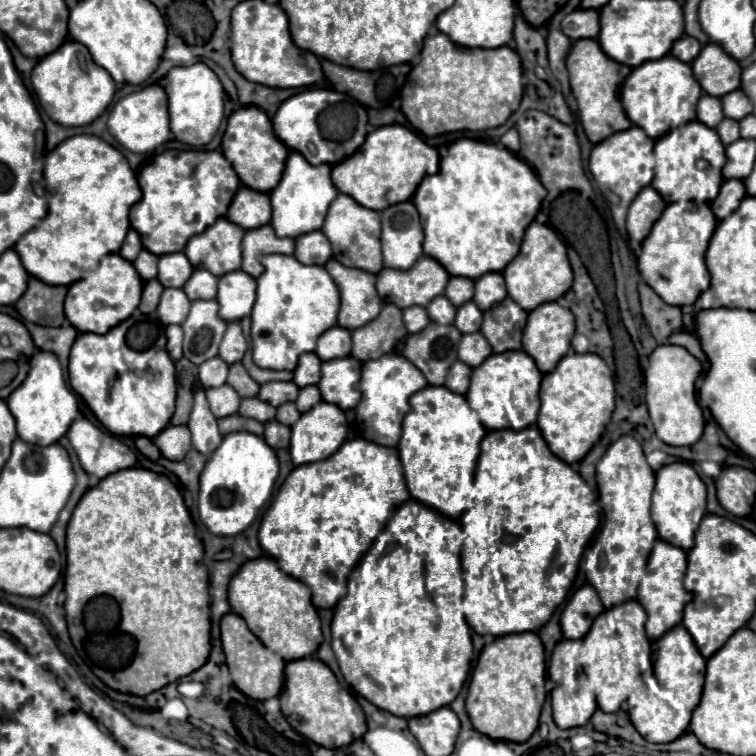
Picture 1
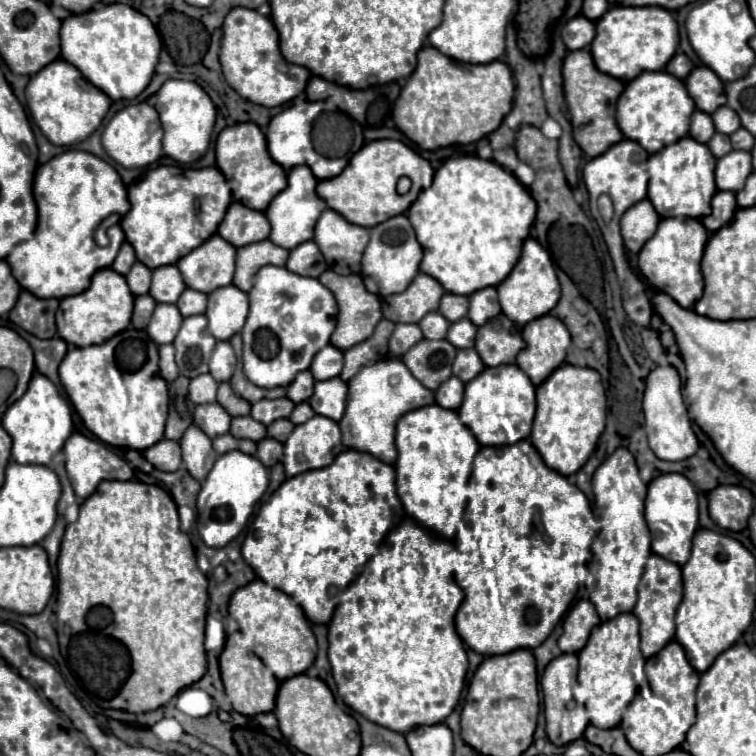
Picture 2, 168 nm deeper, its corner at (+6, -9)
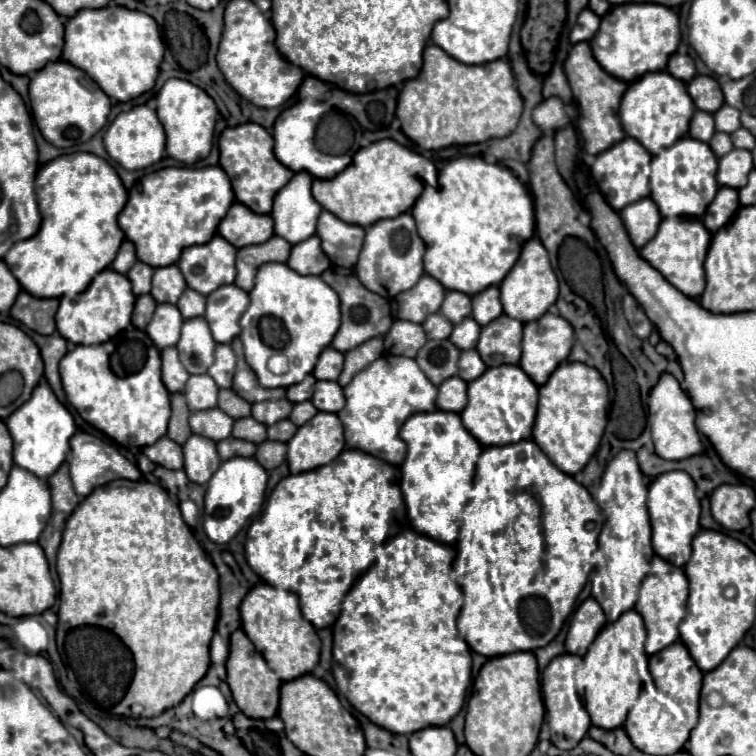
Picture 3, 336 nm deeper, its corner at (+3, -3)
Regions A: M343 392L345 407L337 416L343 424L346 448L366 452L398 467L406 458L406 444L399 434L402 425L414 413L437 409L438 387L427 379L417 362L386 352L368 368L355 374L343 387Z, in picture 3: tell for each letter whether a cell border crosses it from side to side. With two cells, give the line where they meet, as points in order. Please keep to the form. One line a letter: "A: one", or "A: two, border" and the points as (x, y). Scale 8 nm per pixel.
A: one

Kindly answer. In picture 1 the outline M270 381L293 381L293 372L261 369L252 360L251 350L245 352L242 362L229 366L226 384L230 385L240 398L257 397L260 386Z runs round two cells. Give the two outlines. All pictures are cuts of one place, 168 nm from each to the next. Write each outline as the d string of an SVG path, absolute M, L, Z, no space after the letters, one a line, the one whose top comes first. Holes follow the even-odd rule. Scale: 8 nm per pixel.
M248 349L245 352L244 358L242 358L242 365L246 368L250 377L259 383L261 386L270 381L293 381L293 372L287 370L275 371L270 369L261 369L256 366L254 360L252 360L251 350Z
M241 362L229 366L226 384L230 385L240 398L257 397L261 386L250 377Z

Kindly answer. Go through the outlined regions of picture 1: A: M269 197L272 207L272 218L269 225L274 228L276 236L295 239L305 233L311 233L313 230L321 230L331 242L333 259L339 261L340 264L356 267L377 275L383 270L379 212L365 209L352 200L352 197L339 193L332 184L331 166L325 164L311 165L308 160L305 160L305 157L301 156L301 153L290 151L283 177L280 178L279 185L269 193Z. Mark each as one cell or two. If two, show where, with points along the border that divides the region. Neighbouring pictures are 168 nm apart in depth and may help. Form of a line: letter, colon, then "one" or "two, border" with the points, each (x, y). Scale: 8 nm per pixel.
A: two, border (339, 193), (328, 205), (321, 229)

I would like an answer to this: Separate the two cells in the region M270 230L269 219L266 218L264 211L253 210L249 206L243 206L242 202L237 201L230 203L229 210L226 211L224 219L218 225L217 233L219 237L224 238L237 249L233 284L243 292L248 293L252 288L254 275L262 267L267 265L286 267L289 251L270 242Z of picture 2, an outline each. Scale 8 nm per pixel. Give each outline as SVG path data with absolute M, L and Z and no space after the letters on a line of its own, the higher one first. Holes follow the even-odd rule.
M233 201L222 222L219 223L217 233L219 237L230 242L236 249L269 239L271 226L264 211L253 210L243 206L242 202Z
M270 239L242 246L235 254L234 286L248 293L258 270L267 265L286 267L287 258L289 258L289 251L276 246L270 242Z

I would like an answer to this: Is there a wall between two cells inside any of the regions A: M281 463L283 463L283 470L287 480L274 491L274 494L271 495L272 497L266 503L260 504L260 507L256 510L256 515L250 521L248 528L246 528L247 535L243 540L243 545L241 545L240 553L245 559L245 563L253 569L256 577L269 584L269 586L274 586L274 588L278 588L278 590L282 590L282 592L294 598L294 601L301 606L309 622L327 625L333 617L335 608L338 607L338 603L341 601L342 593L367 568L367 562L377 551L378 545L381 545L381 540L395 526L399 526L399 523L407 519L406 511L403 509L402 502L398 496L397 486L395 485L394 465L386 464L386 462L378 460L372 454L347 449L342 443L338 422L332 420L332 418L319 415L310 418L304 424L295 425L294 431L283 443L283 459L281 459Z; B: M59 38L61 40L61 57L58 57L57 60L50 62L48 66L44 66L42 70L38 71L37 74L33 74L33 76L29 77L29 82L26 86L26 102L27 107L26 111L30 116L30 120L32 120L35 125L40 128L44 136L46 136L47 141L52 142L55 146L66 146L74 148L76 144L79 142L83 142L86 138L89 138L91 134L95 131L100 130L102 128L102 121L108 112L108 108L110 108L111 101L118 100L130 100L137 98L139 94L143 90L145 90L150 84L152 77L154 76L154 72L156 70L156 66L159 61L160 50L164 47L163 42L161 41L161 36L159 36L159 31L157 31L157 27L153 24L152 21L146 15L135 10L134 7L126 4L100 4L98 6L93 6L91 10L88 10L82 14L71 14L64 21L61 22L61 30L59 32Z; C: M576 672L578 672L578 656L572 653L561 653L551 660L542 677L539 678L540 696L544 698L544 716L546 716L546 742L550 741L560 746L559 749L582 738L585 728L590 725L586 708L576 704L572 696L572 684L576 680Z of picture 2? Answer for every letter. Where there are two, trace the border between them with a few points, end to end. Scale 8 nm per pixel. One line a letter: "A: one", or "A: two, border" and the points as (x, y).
A: two, border (346, 448), (328, 465), (307, 469), (287, 478)
B: two, border (60, 57), (69, 61), (111, 100)
C: one

